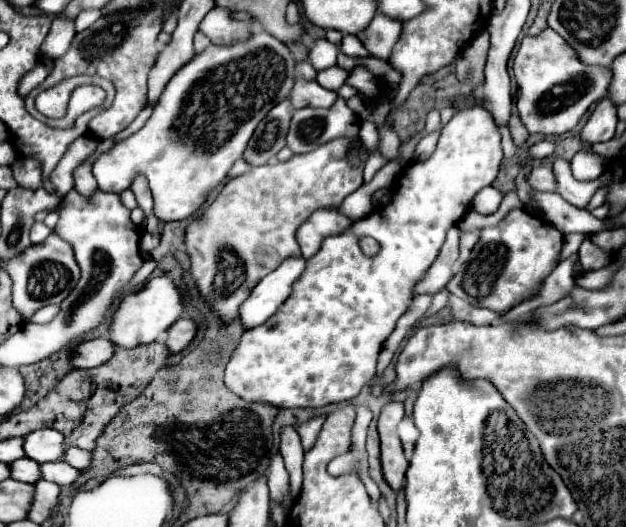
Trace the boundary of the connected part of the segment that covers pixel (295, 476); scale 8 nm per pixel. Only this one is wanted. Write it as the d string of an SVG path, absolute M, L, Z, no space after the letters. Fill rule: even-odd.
M286 426L282 430L282 444L280 444L280 454L284 458L284 466L290 474L290 490L292 496L296 498L302 488L302 460L304 460L304 450L300 444L300 436L292 426Z

